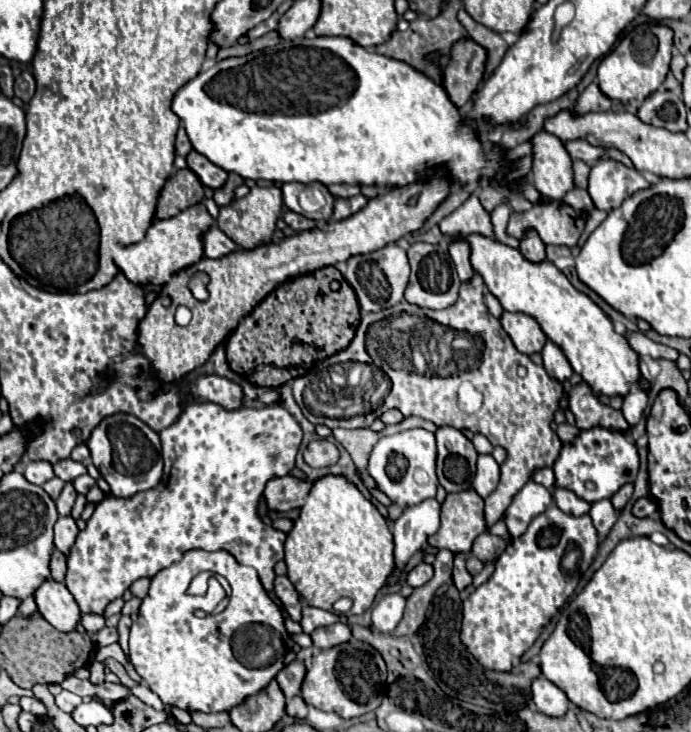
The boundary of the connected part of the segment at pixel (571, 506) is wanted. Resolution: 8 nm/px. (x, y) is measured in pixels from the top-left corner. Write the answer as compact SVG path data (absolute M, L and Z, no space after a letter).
M555 488L555 490L553 490L553 496L555 496L555 504L557 504L565 514L581 516L581 514L587 514L587 512L591 510L591 504L585 502L583 498L579 498L579 496L575 496L571 490Z

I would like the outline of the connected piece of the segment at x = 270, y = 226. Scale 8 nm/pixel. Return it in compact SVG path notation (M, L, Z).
M255 186L251 188L251 192L245 198L239 198L235 202L231 202L229 206L219 208L219 218L217 218L217 226L241 248L245 250L253 250L257 246L269 244L275 232L275 224L277 218L281 216L281 208L283 208L283 194L279 186L271 186L271 188L261 188Z

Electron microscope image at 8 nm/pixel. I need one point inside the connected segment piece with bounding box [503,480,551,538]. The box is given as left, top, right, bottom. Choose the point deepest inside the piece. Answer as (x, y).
(532, 499)

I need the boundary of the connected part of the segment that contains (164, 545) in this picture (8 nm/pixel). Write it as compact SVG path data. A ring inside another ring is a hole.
M189 398L179 420L161 430L159 436L165 462L161 482L153 490L145 490L133 498L113 498L113 494L105 494L105 498L95 506L93 516L87 520L87 528L79 532L71 554L67 556L65 586L77 600L81 612L103 614L107 604L123 596L123 592L135 580L143 576L153 578L161 568L181 560L187 550L227 550L237 558L239 564L249 564L257 570L259 580L267 592L271 592L274 587L274 593L281 600L285 612L291 616L291 620L295 620L287 622L287 630L291 634L301 634L303 630L297 624L301 620L303 608L299 594L287 575L275 578L274 572L275 564L283 560L283 542L287 534L263 524L257 512L267 480L289 474L295 468L295 454L303 438L301 426L281 406L267 406L261 410L241 408L229 412L217 404L199 404Z

